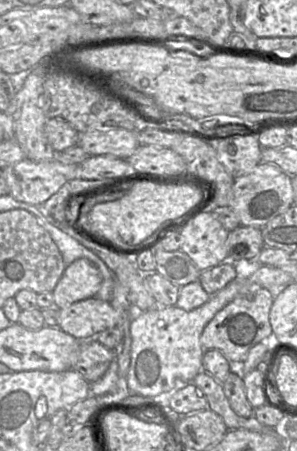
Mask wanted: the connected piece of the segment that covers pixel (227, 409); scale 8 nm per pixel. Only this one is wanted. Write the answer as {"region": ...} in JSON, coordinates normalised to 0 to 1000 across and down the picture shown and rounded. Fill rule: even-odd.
{"region":[[[680,820],[646,849],[690,876],[700,905],[751,929],[768,953],[828,951],[875,958],[923,951],[879,940],[855,922],[822,927],[795,918],[758,876],[751,854],[704,827]]]}

